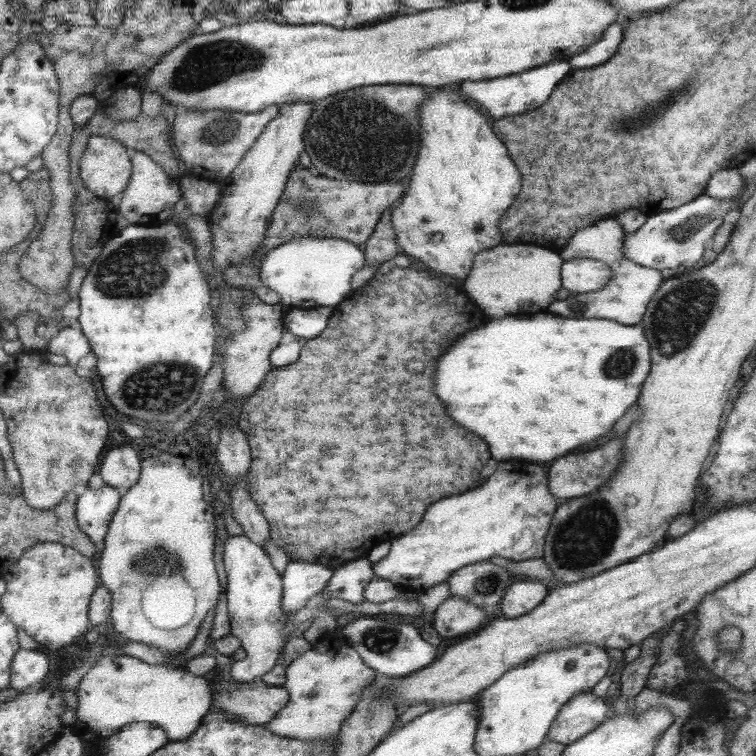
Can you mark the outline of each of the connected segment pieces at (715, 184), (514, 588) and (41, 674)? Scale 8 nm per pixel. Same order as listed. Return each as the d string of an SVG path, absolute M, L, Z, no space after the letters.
M727 169L714 172L709 176L705 184L703 196L705 200L730 200L741 197L745 188L742 188L742 180L737 169Z
M515 582L503 594L501 614L505 618L517 618L534 610L547 596L549 590L545 590L543 582Z
M21 649L12 664L11 686L17 690L29 688L49 674L49 664L45 654L33 649Z

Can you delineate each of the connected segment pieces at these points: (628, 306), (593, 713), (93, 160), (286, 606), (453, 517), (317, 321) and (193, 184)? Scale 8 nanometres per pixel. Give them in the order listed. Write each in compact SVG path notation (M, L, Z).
M613 218L599 220L577 231L569 239L566 247L558 252L558 255L563 257L563 260L586 258L603 261L611 269L612 277L610 282L598 291L571 296L571 304L585 304L585 306L567 306L567 300L563 300L563 304L557 304L557 302L551 304L547 312L555 312L557 316L571 316L571 318L615 320L627 326L637 324L645 312L649 298L661 286L664 277L658 269L644 267L626 257L622 251L625 235L625 230Z
M591 691L575 695L560 708L546 740L569 745L594 731L607 719L605 711L603 698L593 695Z
M107 136L90 137L78 166L85 187L96 197L108 202L116 201L125 190L133 170L133 166L129 166L129 156L125 154L125 145Z
M290 560L283 570L283 610L286 616L295 614L312 596L322 592L332 572L319 563Z
M499 462L495 474L487 478L479 490L431 504L431 508L427 508L427 516L423 516L423 524L419 524L415 532L407 532L407 536L397 536L393 542L389 542L389 554L372 564L374 577L385 579L398 589L419 592L445 583L459 568L487 561L491 556L511 558L511 561L541 558L543 536L557 506L555 502L557 500L553 500L553 496L547 492L547 478L541 466L529 462L511 462L509 472L509 462Z
M333 308L287 309L283 316L285 330L298 338L315 338L327 324Z
M193 175L178 180L178 187L191 215L205 217L213 210L221 194L220 183Z

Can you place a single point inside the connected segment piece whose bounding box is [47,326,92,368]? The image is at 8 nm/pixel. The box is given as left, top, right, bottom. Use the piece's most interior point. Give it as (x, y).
(69, 342)

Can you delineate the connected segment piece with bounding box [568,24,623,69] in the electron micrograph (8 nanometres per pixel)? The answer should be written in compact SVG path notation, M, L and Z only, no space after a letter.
M611 24L599 40L587 47L585 51L569 58L570 68L591 68L613 58L622 39L622 29L619 24Z

